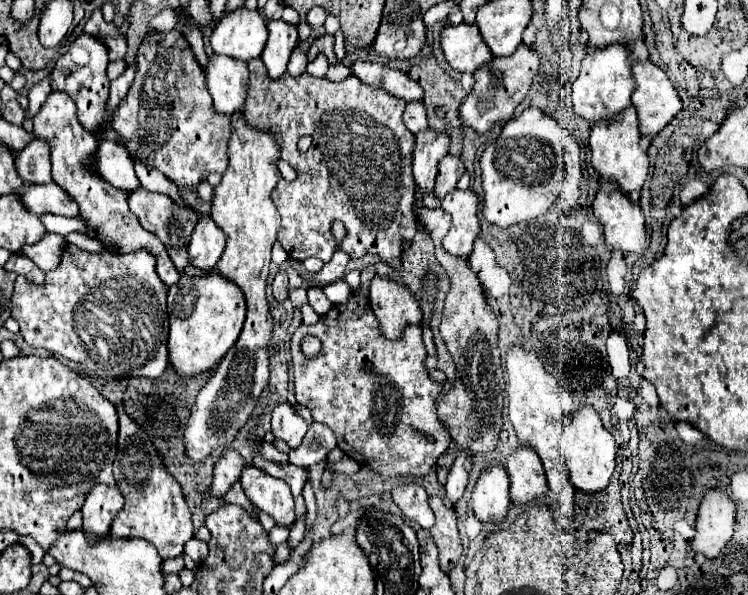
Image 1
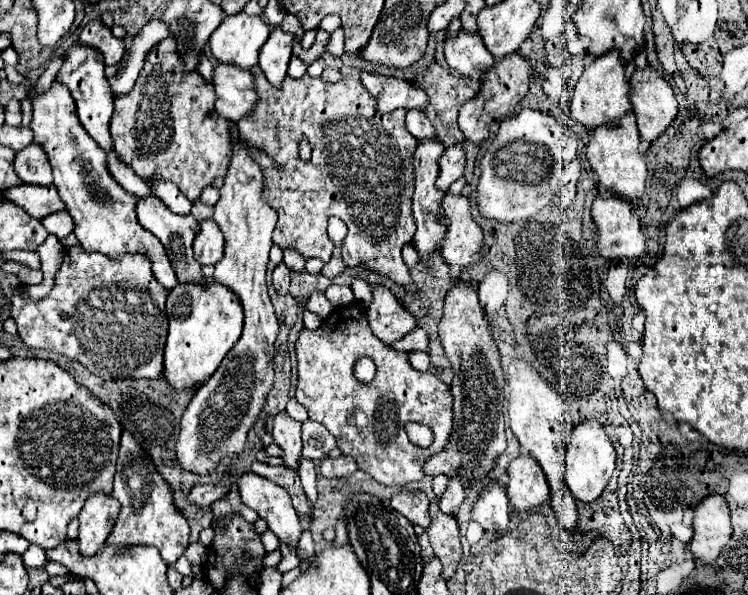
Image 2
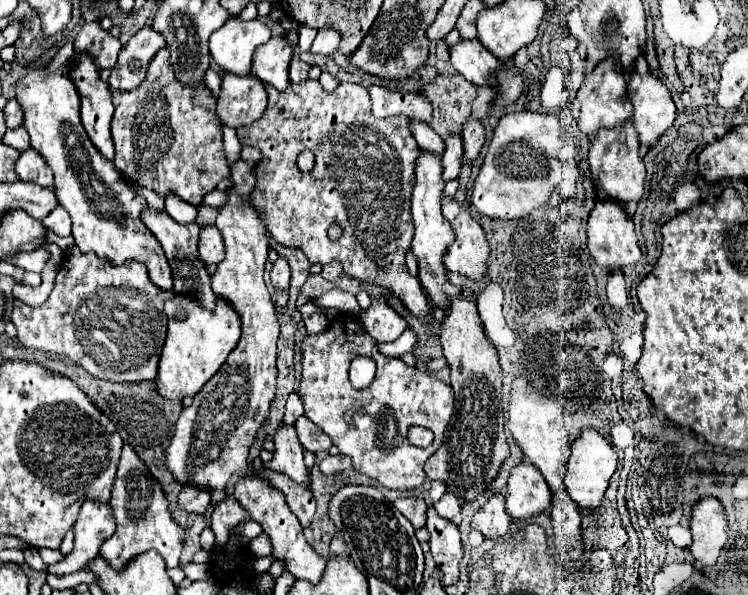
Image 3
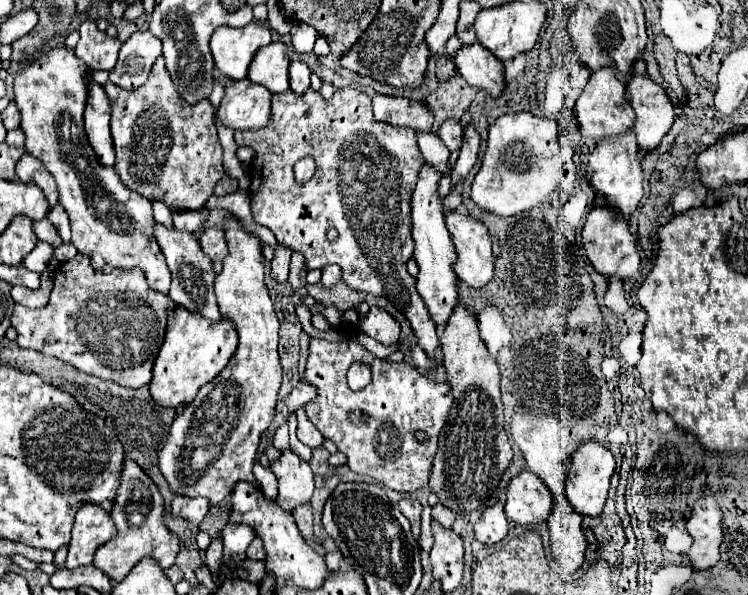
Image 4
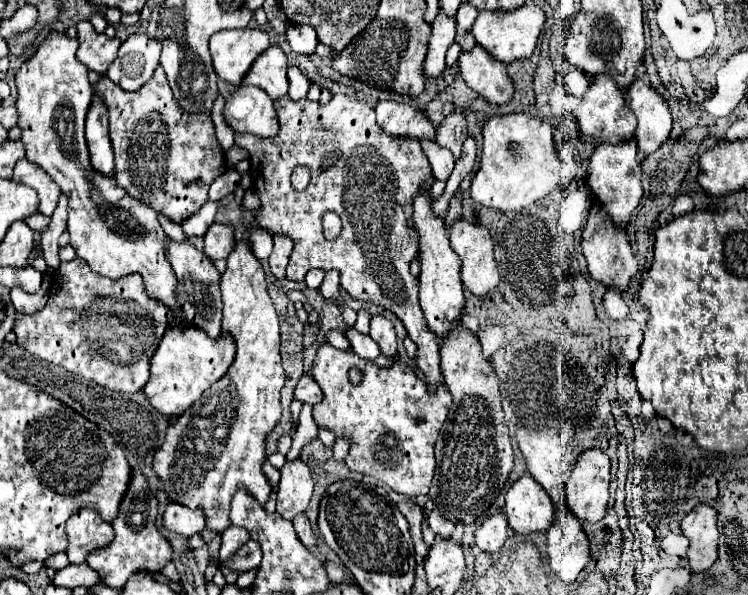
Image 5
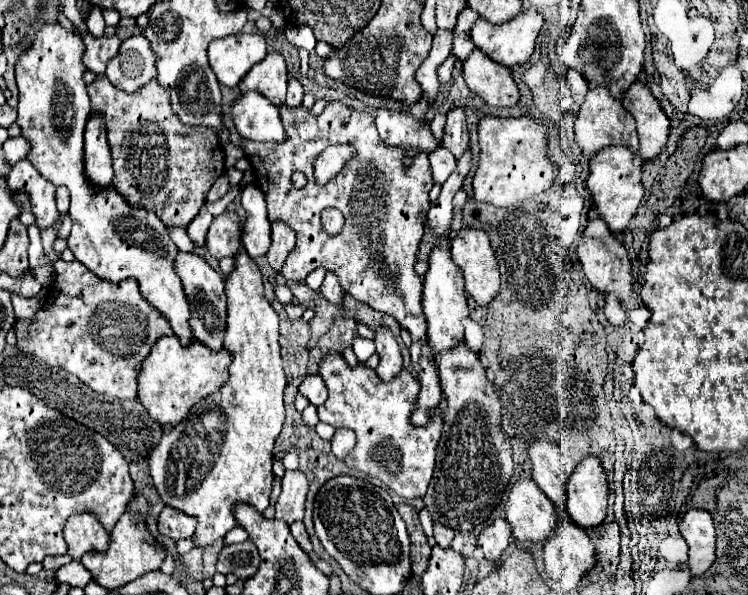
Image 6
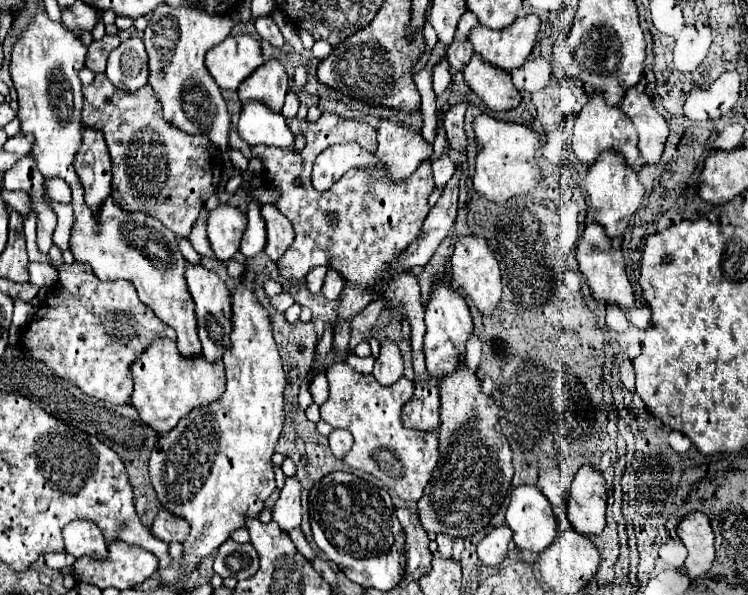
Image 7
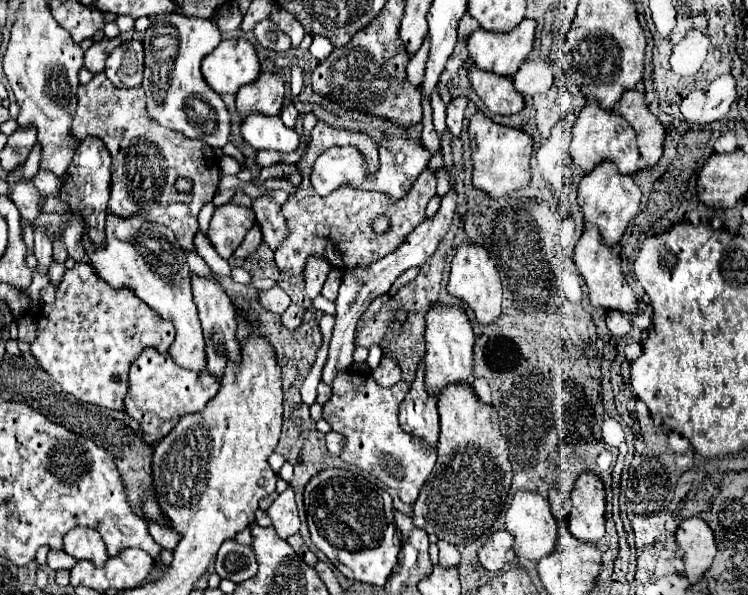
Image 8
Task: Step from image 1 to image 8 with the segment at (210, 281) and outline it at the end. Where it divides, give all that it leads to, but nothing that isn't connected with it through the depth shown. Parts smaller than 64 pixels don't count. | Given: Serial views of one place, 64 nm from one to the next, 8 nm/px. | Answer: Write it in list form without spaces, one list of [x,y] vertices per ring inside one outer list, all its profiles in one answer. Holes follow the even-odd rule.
[[[146,348],[130,366],[124,412],[138,422],[142,440],[152,446],[160,442],[182,416],[200,412],[218,394],[218,390],[220,384],[212,374],[194,374],[192,370],[176,366],[168,352],[158,354],[154,348]]]

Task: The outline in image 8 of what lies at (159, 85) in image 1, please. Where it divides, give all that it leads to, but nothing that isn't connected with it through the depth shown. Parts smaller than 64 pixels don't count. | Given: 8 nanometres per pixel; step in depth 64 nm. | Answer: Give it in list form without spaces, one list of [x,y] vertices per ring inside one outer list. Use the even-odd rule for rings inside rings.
[[[104,72],[96,74],[88,84],[80,86],[78,92],[78,108],[76,116],[72,118],[72,136],[76,138],[76,144],[80,144],[84,138],[94,136],[100,138],[110,156],[112,156],[112,186],[110,186],[110,202],[108,212],[114,216],[144,216],[146,220],[152,220],[156,224],[168,226],[174,234],[178,244],[184,252],[196,252],[194,248],[194,236],[198,234],[198,212],[204,204],[212,202],[214,194],[218,192],[220,182],[220,158],[214,154],[214,150],[204,144],[202,140],[190,140],[182,132],[170,130],[160,126],[158,122],[150,120],[146,114],[144,104],[144,88],[116,88]],[[178,176],[188,176],[194,180],[194,190],[190,194],[180,194],[174,190],[174,180]]]

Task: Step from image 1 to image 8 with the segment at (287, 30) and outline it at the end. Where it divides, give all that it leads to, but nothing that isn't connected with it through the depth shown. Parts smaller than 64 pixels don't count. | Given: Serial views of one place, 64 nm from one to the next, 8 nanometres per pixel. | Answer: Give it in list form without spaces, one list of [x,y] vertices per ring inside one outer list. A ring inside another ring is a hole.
[[[260,74],[256,84],[240,88],[236,94],[236,110],[240,118],[260,112],[264,116],[280,114],[284,102],[284,82],[280,74]]]

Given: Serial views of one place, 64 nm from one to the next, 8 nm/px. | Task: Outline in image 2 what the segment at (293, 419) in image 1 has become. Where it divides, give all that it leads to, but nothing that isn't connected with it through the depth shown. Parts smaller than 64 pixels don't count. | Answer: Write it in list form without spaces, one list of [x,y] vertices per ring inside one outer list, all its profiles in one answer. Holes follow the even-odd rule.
[[[280,412],[274,420],[272,438],[282,448],[282,456],[280,456],[282,466],[292,468],[296,472],[300,468],[300,450],[302,450],[300,422],[292,420],[286,412]]]

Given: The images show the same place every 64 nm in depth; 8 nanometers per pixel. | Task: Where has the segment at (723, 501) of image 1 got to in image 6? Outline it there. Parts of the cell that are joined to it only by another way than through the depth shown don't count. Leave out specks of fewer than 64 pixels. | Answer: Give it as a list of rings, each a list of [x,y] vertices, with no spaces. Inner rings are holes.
[[[688,510],[680,520],[680,534],[690,546],[688,568],[692,576],[702,576],[714,562],[714,524],[706,510]]]

